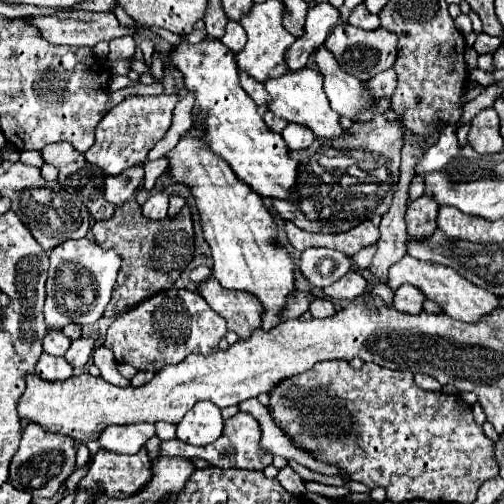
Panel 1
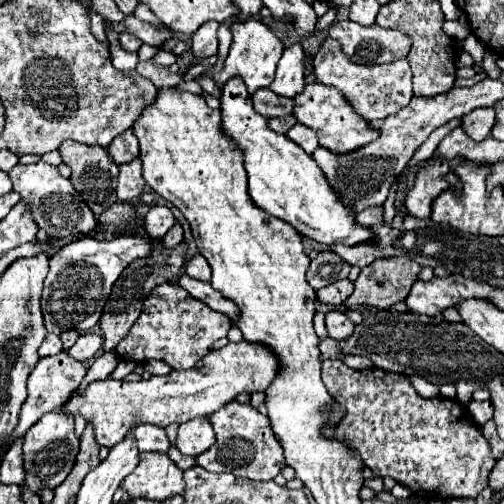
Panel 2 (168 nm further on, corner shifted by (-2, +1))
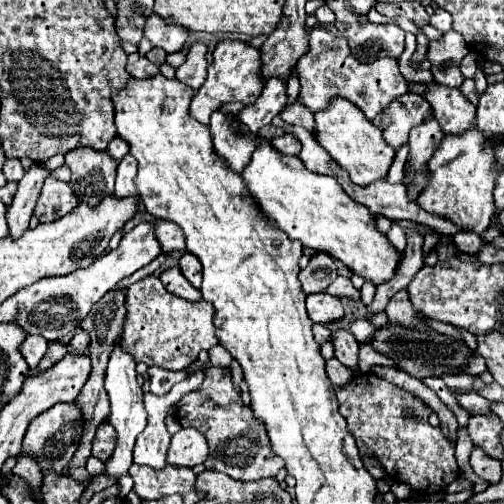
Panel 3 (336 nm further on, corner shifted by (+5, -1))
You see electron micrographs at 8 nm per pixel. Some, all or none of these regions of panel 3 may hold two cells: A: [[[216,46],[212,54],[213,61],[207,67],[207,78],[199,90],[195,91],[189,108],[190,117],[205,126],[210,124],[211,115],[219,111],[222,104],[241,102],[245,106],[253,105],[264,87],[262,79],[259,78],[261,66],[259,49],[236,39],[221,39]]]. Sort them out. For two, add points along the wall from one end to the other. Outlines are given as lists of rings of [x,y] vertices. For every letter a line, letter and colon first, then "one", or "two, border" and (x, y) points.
A: one

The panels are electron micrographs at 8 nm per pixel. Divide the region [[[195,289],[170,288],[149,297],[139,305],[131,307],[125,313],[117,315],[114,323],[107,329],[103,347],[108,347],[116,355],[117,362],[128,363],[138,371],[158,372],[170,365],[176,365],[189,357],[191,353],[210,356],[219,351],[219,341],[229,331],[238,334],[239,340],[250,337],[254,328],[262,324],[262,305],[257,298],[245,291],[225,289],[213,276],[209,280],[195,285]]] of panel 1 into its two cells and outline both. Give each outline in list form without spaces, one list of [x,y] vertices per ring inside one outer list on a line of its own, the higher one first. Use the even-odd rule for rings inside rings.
[[[213,276],[195,287],[213,311],[226,320],[227,329],[238,334],[239,340],[250,337],[254,328],[260,328],[262,305],[250,293],[225,289]]]
[[[170,288],[149,297],[125,313],[117,315],[107,329],[103,347],[138,371],[158,372],[176,365],[191,353],[210,356],[219,351],[219,341],[229,330],[226,320],[206,303],[196,289]]]

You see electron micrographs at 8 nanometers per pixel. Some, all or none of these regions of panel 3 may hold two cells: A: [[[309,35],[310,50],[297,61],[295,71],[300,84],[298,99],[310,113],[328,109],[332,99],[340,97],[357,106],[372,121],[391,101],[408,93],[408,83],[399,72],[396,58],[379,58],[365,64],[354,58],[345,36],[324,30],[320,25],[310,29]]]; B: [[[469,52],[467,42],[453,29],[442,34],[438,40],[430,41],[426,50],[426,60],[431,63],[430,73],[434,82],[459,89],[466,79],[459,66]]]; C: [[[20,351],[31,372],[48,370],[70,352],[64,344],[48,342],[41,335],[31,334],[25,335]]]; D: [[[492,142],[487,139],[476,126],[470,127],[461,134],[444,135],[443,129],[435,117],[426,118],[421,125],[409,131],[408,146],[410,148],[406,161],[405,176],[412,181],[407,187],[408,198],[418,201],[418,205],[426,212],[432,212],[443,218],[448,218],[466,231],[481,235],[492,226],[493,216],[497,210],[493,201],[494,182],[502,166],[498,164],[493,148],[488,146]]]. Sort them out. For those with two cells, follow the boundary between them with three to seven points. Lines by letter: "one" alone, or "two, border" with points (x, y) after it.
A: one
B: one
C: two, border (48, 342), (46, 352), (37, 363), (36, 370)
D: two, border (444, 135), (432, 156), (425, 163), (428, 178), (417, 196), (418, 200)

